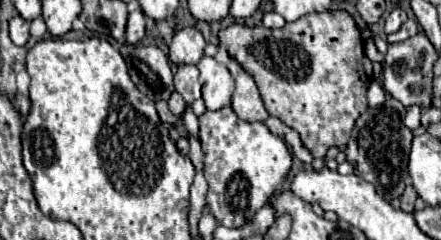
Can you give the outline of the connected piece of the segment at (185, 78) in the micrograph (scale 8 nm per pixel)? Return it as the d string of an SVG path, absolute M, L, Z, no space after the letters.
M180 65L174 75L174 87L184 97L186 103L194 103L200 97L198 69L194 65Z

